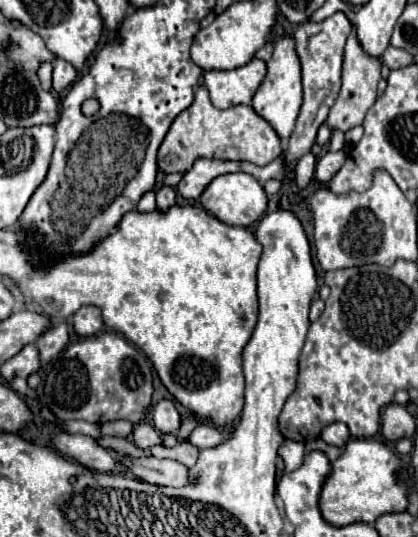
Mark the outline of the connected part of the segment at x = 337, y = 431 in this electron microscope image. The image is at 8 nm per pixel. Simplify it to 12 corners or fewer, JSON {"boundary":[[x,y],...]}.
{"boundary":[[344,422],[324,426],[320,438],[342,448],[350,440]]}

